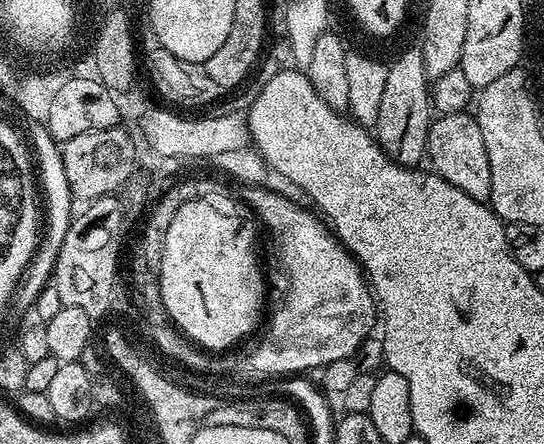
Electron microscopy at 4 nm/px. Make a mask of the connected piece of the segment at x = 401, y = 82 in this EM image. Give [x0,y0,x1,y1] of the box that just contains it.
[375,50,435,166]

